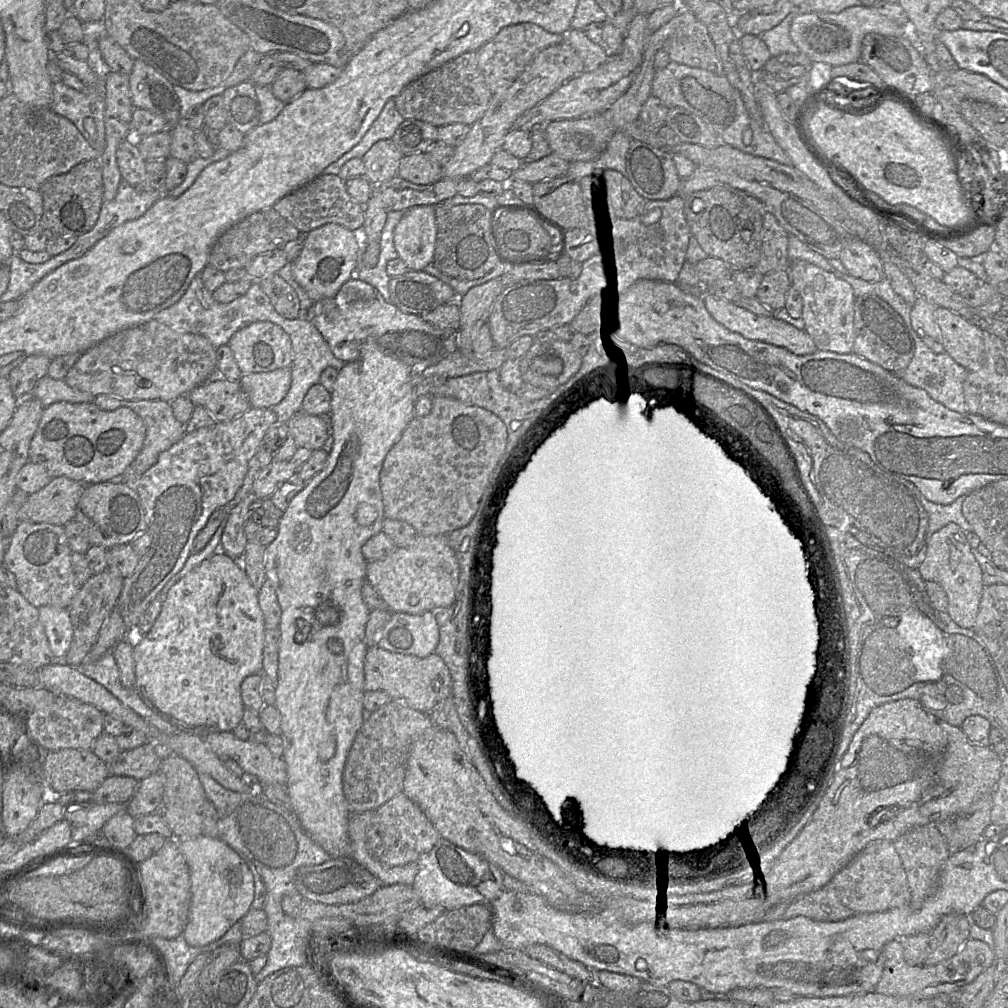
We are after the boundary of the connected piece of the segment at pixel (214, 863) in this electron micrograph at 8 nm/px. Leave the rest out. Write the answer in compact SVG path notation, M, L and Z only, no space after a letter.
M200 835L177 840L190 876L190 907L183 936L192 947L202 947L220 939L251 909L254 878L247 863L220 838Z

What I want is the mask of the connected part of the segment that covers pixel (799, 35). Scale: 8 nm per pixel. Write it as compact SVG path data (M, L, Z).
M860 4L849 7L840 13L813 12L795 16L790 26L790 37L798 49L812 62L822 62L832 67L859 62L862 41L868 33L909 38L911 28L879 14L873 7Z

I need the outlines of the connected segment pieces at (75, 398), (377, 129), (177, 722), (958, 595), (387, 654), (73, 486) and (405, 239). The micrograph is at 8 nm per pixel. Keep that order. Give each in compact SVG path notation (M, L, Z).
M49 375L40 379L35 386L32 396L37 398L44 407L55 402L70 403L92 402L95 396L70 387L64 379L53 379Z
M389 99L377 119L363 136L362 140L337 161L326 167L323 174L338 174L342 166L353 158L361 158L373 144L391 139L404 118L398 112L394 99Z
M225 553L213 554L170 588L152 628L146 634L139 634L136 637L133 647L135 690L153 712L169 722L178 732L185 732L203 738L214 732L231 732L242 721L244 713L244 703L241 696L243 680L263 671L264 637L265 619L258 602L258 590L251 584L242 563L239 560L232 559Z
M955 523L937 530L928 540L926 556L918 571L925 581L935 581L944 589L951 619L959 627L973 629L984 584L982 570L968 543L967 533Z
M378 646L368 647L364 659L364 692L382 690L392 700L429 714L441 700L450 696L452 679L448 667L436 653L420 658L414 655L393 653Z
M64 476L52 478L38 492L29 495L18 511L19 522L65 526L76 515L86 485Z
M420 205L406 210L394 229L395 249L411 271L422 271L433 263L437 235L435 208L435 205Z

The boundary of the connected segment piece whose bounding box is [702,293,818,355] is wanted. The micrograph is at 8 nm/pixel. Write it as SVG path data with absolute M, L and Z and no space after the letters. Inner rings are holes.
M705 293L702 298L708 312L716 321L747 339L780 346L797 355L812 354L818 350L814 340L805 330L798 329L785 321L776 319L774 316L767 317L754 314L735 302L718 298L710 293Z

